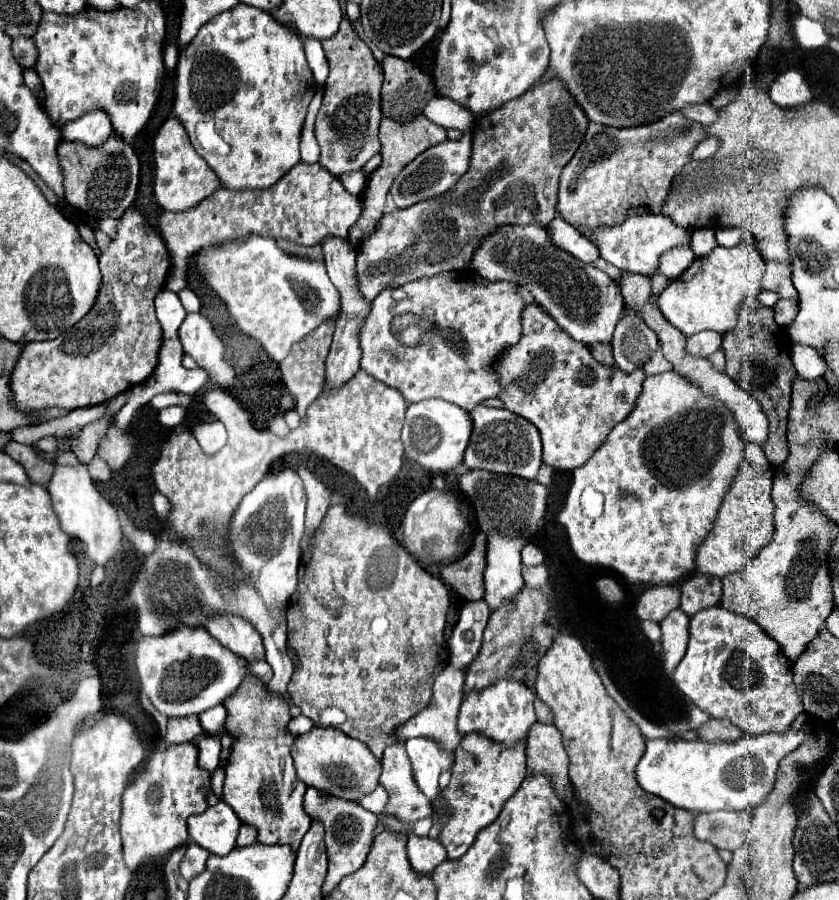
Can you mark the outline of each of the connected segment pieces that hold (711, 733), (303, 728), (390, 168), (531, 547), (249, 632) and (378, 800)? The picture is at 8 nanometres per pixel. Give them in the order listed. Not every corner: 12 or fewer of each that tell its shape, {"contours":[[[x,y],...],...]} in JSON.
{"contours":[[[710,718],[698,730],[702,740],[736,742],[744,730],[730,720]],[[306,716],[292,718],[286,726],[290,734],[304,734],[314,724]],[[418,116],[384,118],[384,156],[368,178],[362,218],[350,228],[358,244],[382,218],[392,180],[418,154],[448,140],[446,128]],[[536,544],[522,548],[522,564],[538,566],[544,554]],[[214,614],[204,628],[238,656],[264,658],[258,630]],[[378,784],[374,792],[358,798],[364,810],[382,814],[388,790]]]}

